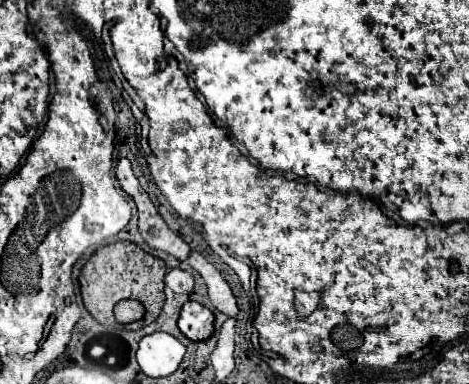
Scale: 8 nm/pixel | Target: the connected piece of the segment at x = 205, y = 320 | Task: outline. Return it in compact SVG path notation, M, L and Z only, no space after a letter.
M186 302L182 306L178 328L182 330L182 334L186 338L190 338L194 342L206 340L214 332L214 314L198 302Z

